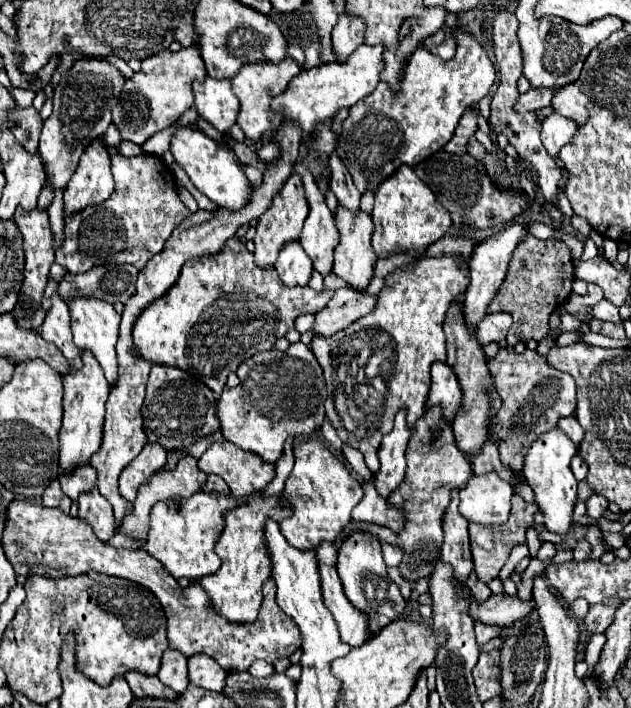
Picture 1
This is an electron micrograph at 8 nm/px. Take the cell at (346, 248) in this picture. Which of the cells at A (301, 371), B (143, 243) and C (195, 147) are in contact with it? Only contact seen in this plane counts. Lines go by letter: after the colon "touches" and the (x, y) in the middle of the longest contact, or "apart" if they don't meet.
A: apart
B: apart
C: apart

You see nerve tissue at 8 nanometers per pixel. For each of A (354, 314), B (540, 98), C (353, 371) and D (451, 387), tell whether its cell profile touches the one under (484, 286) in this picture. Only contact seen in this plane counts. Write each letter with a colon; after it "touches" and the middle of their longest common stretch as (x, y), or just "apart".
A: apart
B: apart
C: touches (469, 280)
D: apart

